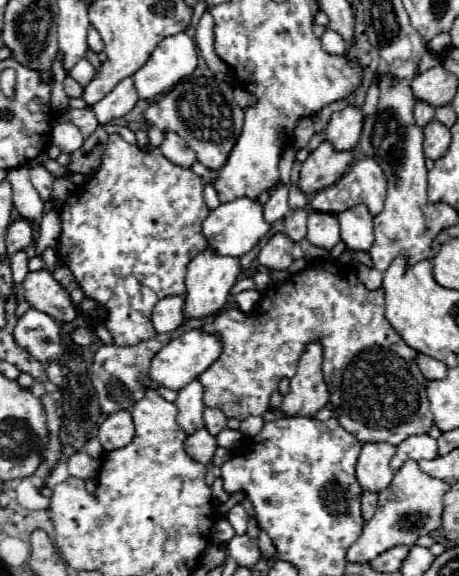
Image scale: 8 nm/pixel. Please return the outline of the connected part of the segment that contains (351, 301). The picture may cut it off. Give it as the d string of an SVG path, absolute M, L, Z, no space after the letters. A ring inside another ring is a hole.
M311 263L307 265L301 273L297 275L291 275L285 283L277 285L277 287L271 287L269 291L265 291L263 295L263 301L259 305L259 309L255 313L243 313L239 309L227 309L225 313L221 313L211 325L205 325L203 329L205 331L219 331L221 333L221 339L223 339L223 353L219 355L219 359L199 375L199 381L205 389L205 405L207 407L217 407L221 409L227 417L235 417L235 419L247 419L251 415L263 415L267 409L269 409L269 397L271 393L277 389L281 377L293 377L295 375L295 369L297 369L297 361L299 361L299 355L303 351L303 347L309 343L309 341L315 341L319 339L323 343L323 375L325 375L325 381L329 385L329 393L331 393L331 405L333 409L337 411L339 415L339 423L349 431L353 433L361 443L367 443L367 441L387 441L391 445L399 445L401 441L405 441L407 437L411 435L421 435L421 433L427 433L431 427L433 427L433 415L429 411L429 399L427 399L427 393L425 393L425 377L421 375L417 363L415 363L415 357L417 357L417 351L411 349L403 339L401 335L389 325L389 321L385 319L385 295L383 295L383 289L377 289L377 291L367 291L365 285L359 281L357 277L357 271L355 269L339 269L337 265L333 263Z

